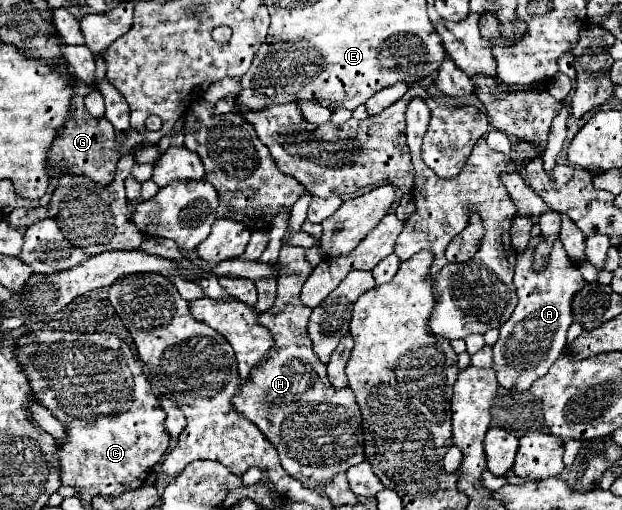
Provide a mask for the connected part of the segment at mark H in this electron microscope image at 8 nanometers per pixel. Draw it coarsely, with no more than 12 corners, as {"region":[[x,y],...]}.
{"region":[[282,245],[274,337],[232,407],[288,475],[322,483],[364,461],[354,391],[332,387],[300,289]]}

